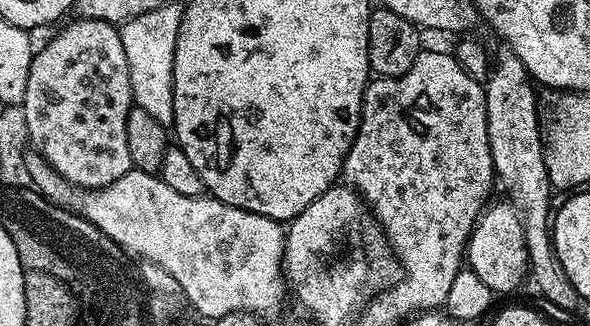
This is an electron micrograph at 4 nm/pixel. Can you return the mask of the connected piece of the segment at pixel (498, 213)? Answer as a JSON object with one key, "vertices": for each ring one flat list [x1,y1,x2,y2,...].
{"vertices":[[506,200,496,202,487,205,478,217,478,223,474,225,470,241,466,244,465,261,468,268,476,272,476,276,480,276,488,288,494,290,495,295,502,296,512,293,522,281,527,281,530,260,525,246,524,228,516,207]]}

